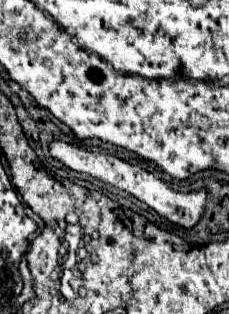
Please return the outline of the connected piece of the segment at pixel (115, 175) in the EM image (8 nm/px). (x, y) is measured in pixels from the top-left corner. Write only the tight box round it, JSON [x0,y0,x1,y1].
[50,140,208,228]

